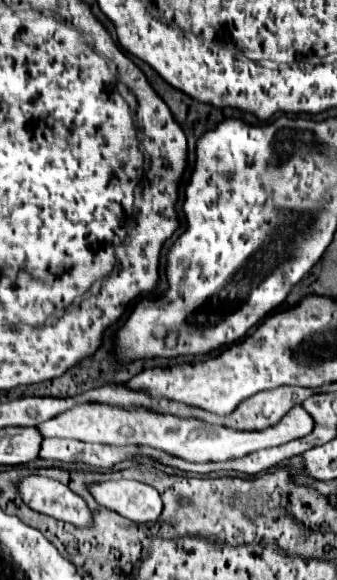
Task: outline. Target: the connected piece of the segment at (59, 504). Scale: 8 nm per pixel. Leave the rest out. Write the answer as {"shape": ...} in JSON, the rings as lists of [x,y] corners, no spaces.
{"shape":[[[26,475],[16,481],[16,491],[22,501],[44,515],[50,515],[60,521],[68,521],[74,525],[88,525],[92,521],[90,509],[82,497],[72,493],[60,481],[42,475]]]}

